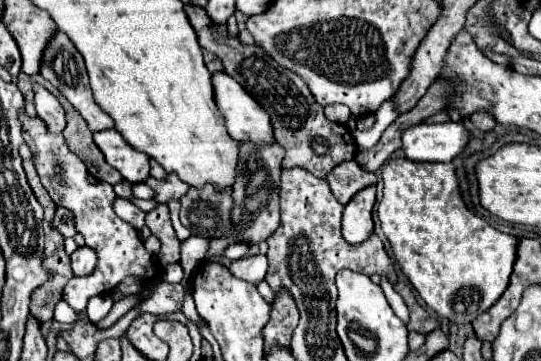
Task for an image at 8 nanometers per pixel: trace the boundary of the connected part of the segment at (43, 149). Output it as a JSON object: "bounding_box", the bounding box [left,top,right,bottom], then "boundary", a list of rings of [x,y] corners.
{"bounding_box":[19,109,161,311],"boundary":[[[25,109],[19,111],[19,121],[23,125],[23,137],[33,153],[33,165],[37,169],[37,175],[39,175],[43,187],[47,189],[49,197],[53,199],[53,203],[57,207],[67,207],[71,211],[77,231],[85,237],[85,243],[91,249],[95,249],[95,253],[99,257],[97,267],[91,275],[73,277],[67,283],[67,287],[63,291],[63,299],[75,311],[85,311],[85,305],[93,295],[111,293],[125,277],[137,277],[143,283],[161,279],[161,267],[159,267],[157,259],[151,253],[147,253],[147,249],[143,247],[139,231],[115,215],[113,203],[115,203],[117,195],[115,195],[113,187],[109,183],[101,183],[101,181],[91,183],[89,181],[89,171],[87,171],[83,159],[77,157],[75,153],[71,153],[71,149],[65,143],[63,133],[57,133],[57,135],[49,133],[47,125],[39,117],[29,117],[25,113]]]}

